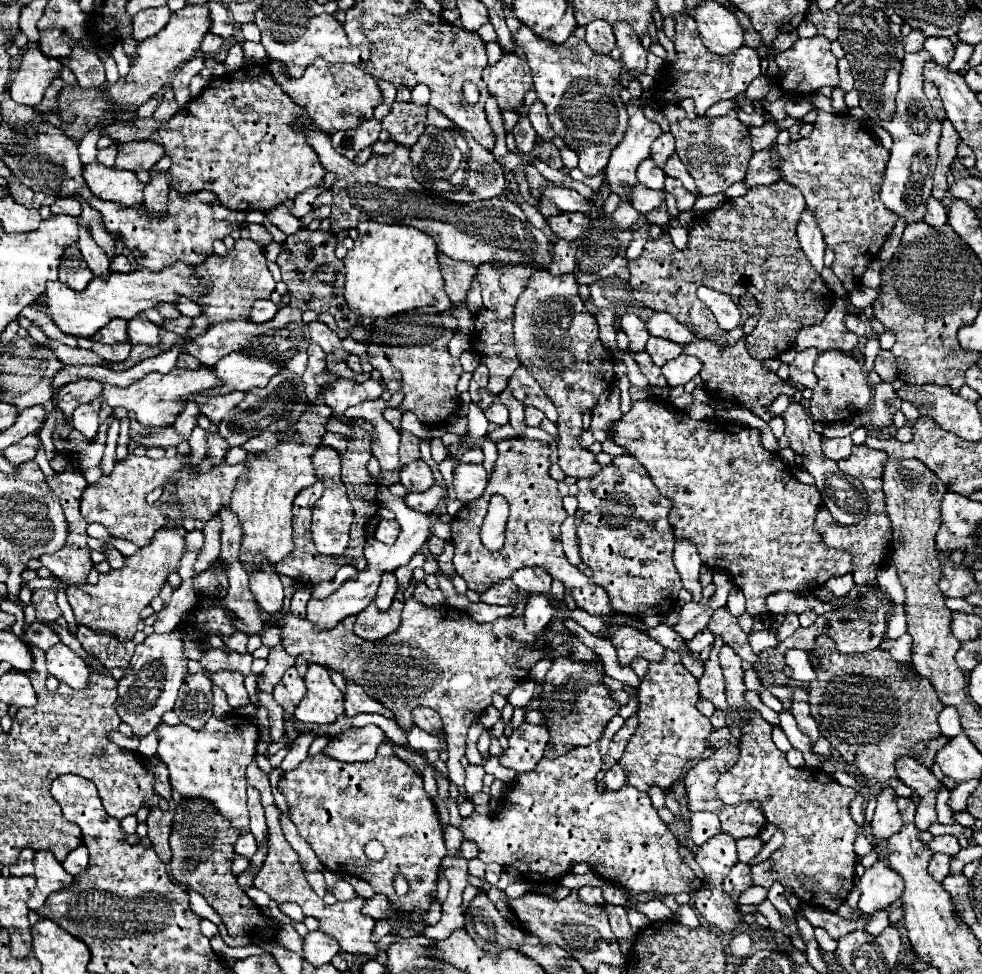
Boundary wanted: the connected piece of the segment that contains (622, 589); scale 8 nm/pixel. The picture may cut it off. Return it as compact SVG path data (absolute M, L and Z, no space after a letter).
M627 454L617 456L589 480L579 480L577 486L579 506L575 512L575 526L579 554L593 570L591 580L609 594L611 608L637 620L669 614L683 588L679 572L671 560L671 500L655 488L651 476L647 476L647 470L635 460L635 456Z

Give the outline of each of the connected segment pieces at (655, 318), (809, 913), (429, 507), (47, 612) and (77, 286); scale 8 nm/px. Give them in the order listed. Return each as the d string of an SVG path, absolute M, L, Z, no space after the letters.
M653 312L653 316L649 316L645 320L647 324L647 330L651 336L659 336L659 338L667 338L667 340L673 340L677 344L689 344L695 336L687 330L685 324L677 322L671 314L667 312Z
M803 904L803 914L805 918L811 922L811 926L821 926L829 932L831 938L839 940L841 936L845 936L847 932L853 932L857 928L865 928L869 918L867 916L861 916L857 922L855 920L845 920L829 910L819 910L815 906L809 906L809 904Z
M433 484L427 492L421 492L421 494L407 494L405 496L405 502L411 504L415 510L421 510L421 512L433 512L439 504L441 498L445 498L445 488L441 488L439 484Z
M37 590L37 592L33 592L31 602L35 604L39 622L43 622L43 620L53 622L61 616L61 610L59 610L57 600L55 600L55 590Z
M65 254L59 266L59 282L67 284L71 290L81 292L93 278L95 274L89 270L85 260L81 256L71 256Z

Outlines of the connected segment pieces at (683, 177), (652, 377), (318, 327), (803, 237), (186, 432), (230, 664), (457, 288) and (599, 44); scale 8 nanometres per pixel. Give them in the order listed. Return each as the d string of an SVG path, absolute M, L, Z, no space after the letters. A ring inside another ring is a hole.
M673 154L673 156L667 160L667 164L663 166L663 170L665 170L665 174L667 174L667 176L673 176L673 178L681 180L681 184L683 184L691 194L699 196L699 190L695 188L695 180L691 180L691 174L687 172L685 164L679 160L679 156L677 156L677 154Z
M647 352L633 354L633 356L635 356L635 360L637 360L637 364L639 364L641 372L649 378L649 382L651 382L655 388L667 388L667 380L665 380L665 376L661 374L661 368L653 364L653 360L649 358L649 354L647 354Z
M315 320L315 322L309 324L309 330L311 330L311 342L319 344L325 350L325 354L335 354L335 356L341 356L342 359L346 359L349 355L343 346L341 346L339 336L333 330L329 330L327 324Z
M803 212L797 224L797 238L801 242L801 248L805 252L805 256L809 258L809 262L813 264L813 268L817 272L823 270L823 252L825 252L825 242L821 236L821 230L813 218L811 212Z
M189 400L183 408L183 412L177 416L175 420L175 428L179 434L183 434L185 438L191 436L191 430L195 428L197 424L197 418L199 418L199 404L193 404L193 400Z
M209 648L209 650L205 650L203 658L199 660L199 664L209 672L235 670L235 672L241 672L243 676L251 674L251 662L253 662L251 654L239 654L239 652L227 650L227 648L225 650Z
M439 254L439 264L443 268L447 296L455 306L465 306L467 292L471 290L471 282L477 274L477 268L467 262L451 260L449 256L443 256L443 254Z
M593 20L587 24L587 44L593 48L597 54L609 54L615 48L615 34L609 22L605 20Z

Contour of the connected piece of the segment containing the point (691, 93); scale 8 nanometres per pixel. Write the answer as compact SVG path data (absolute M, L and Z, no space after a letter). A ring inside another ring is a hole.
M679 14L675 18L675 28L677 28L677 40L675 40L675 50L677 50L677 62L667 64L665 70L659 74L663 78L657 78L659 84L659 95L657 101L661 104L679 104L685 98L693 98L697 102L697 114L705 114L709 106L721 100L735 100L739 94L747 90L751 80L755 80L761 70L759 70L759 56L753 48L743 46L735 54L729 56L719 56L709 52L703 40L699 40L697 24L689 14Z

